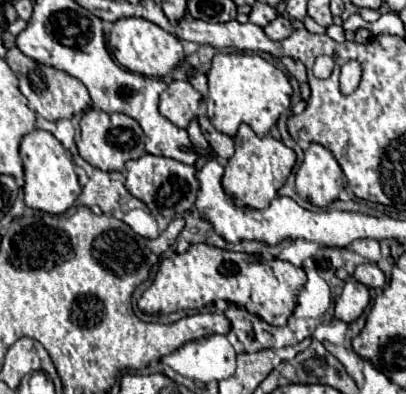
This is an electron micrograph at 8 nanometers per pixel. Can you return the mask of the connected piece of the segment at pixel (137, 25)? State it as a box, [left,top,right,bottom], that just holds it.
[108,17,184,77]

